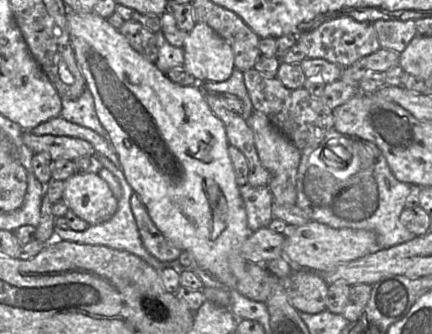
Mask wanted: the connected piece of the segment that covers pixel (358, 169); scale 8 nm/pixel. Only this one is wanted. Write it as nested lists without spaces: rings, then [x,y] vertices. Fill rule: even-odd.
[[[332,128],[319,143],[301,150],[296,179],[296,206],[305,211],[310,220],[332,228],[371,230],[376,234],[380,249],[386,249],[416,237],[400,222],[411,185],[415,184],[396,179],[382,151],[374,143]],[[333,145],[343,146],[352,156],[344,169],[329,167],[321,158],[323,150]]]

